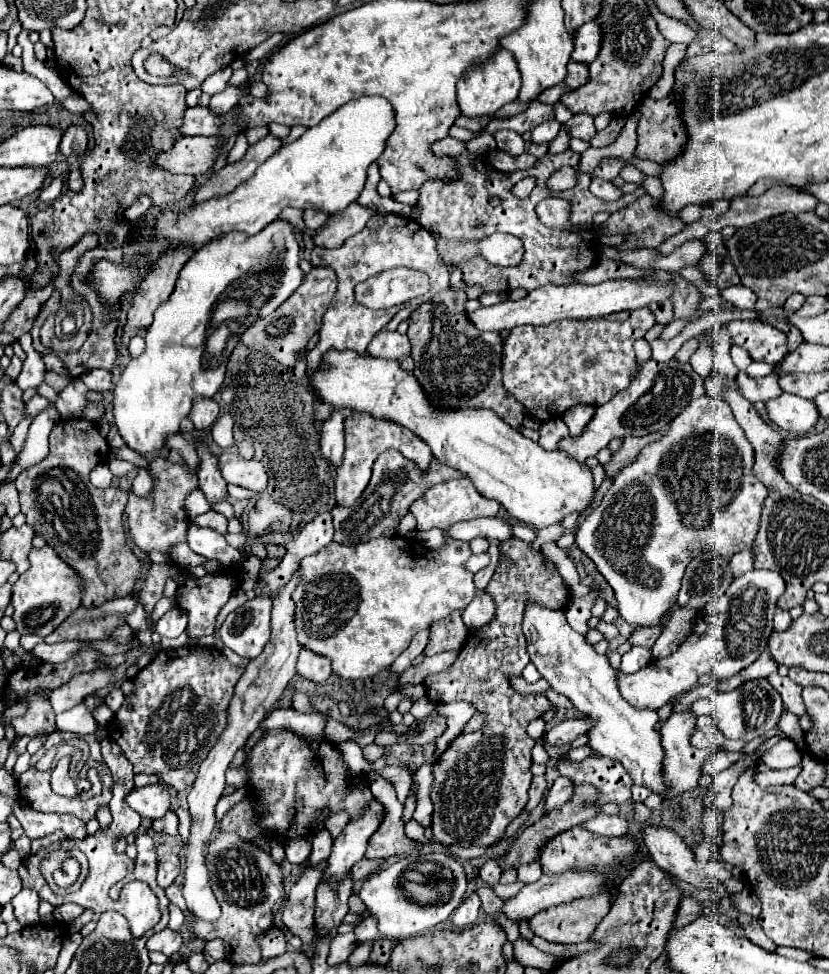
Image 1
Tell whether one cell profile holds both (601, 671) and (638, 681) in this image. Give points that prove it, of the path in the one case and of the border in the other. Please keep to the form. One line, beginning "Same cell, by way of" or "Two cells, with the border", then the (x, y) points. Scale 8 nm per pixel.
Two cells, with the border (618, 671), (616, 673), (616, 681), (621, 696), (635, 708), (657, 711)

